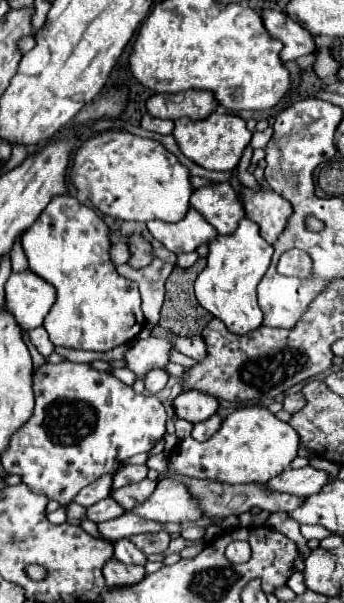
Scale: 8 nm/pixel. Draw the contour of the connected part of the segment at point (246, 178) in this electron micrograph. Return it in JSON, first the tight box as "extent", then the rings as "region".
{"extent":[239,147,261,187],"region":[[[247,147],[247,151],[243,153],[243,159],[241,159],[241,163],[239,163],[239,179],[241,179],[241,183],[243,185],[247,185],[247,187],[261,187],[257,181],[255,181],[255,177],[251,175],[251,173],[247,173],[247,167],[249,167],[249,161],[251,161],[251,155],[253,155],[253,149],[251,147]]]}

